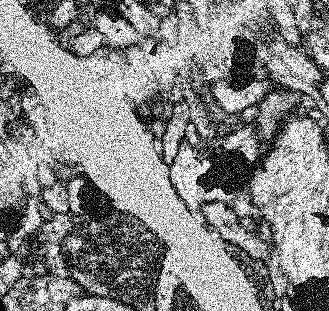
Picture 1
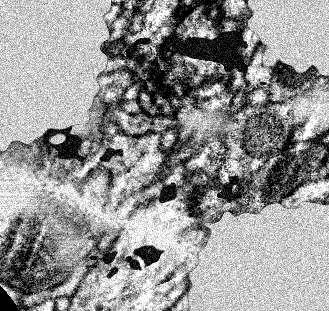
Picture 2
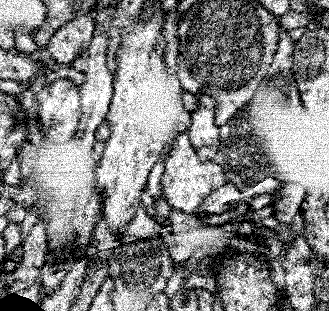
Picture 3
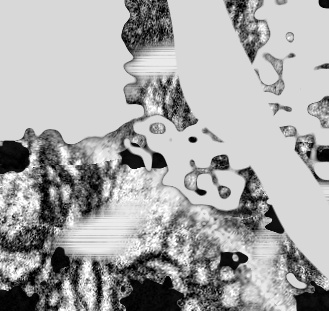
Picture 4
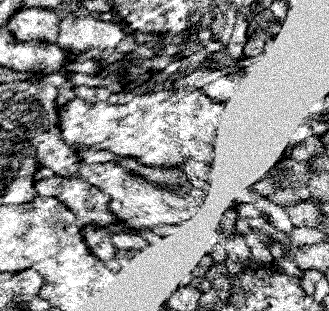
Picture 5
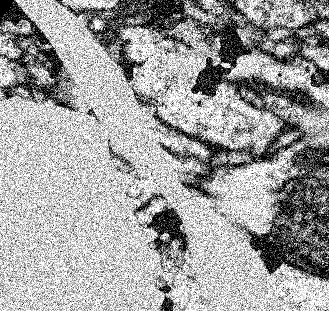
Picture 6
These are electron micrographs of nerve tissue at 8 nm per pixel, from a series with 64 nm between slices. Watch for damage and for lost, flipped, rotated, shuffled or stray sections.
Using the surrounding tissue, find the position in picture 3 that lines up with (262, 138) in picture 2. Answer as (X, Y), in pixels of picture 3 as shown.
(137, 258)

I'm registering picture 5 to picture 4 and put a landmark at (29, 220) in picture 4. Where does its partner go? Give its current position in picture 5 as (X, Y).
(190, 14)

